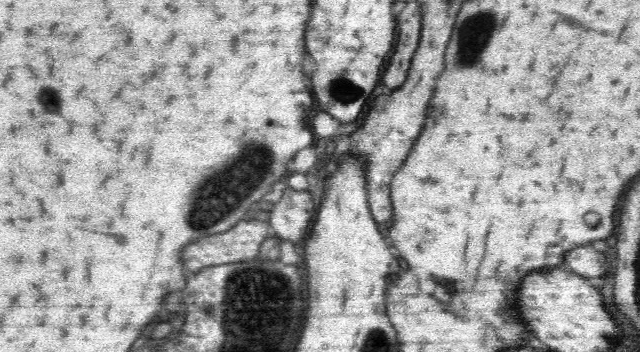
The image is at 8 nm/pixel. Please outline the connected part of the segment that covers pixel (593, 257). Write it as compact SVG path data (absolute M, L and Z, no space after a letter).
M580 246L566 254L566 260L560 268L568 270L568 272L576 272L580 276L588 276L589 280L598 278L598 276L604 276L607 273L606 256L592 246Z

